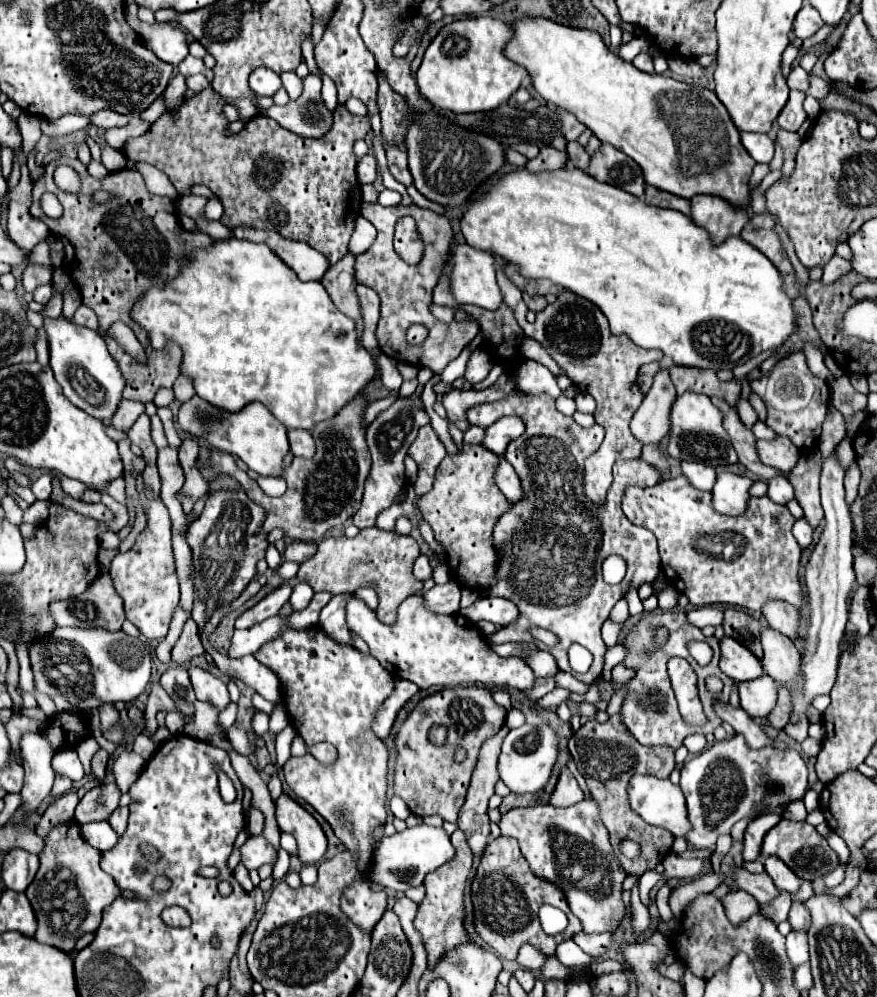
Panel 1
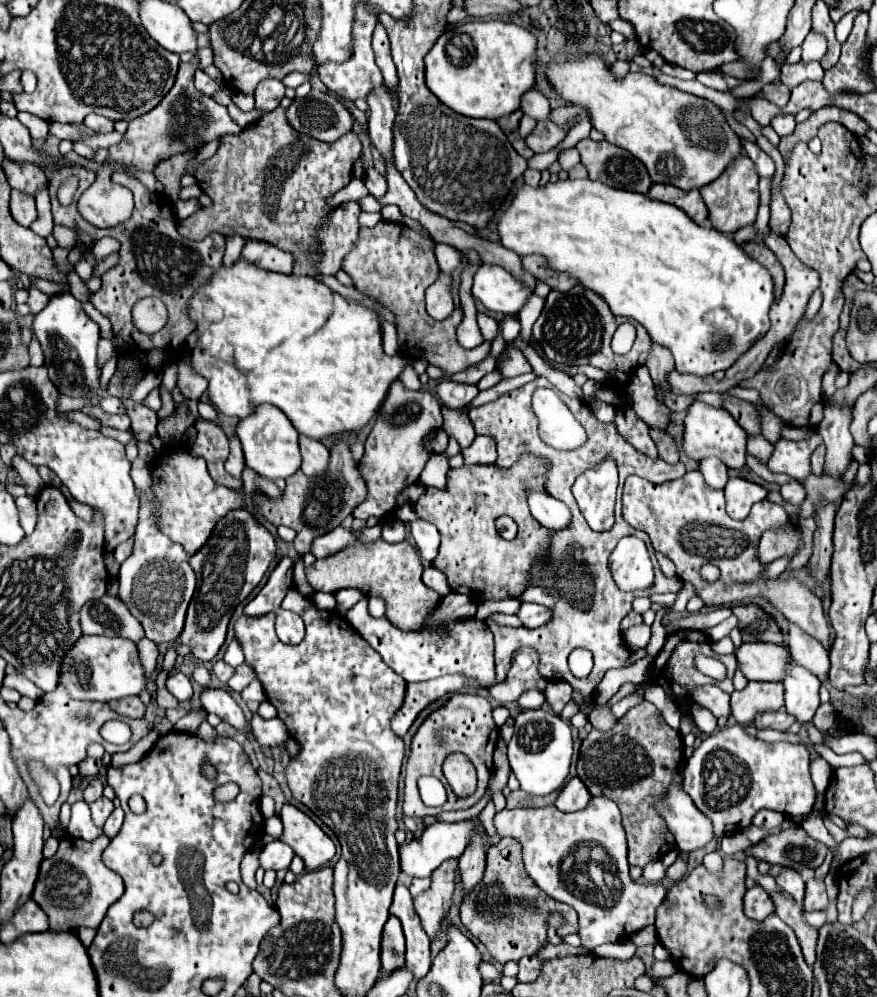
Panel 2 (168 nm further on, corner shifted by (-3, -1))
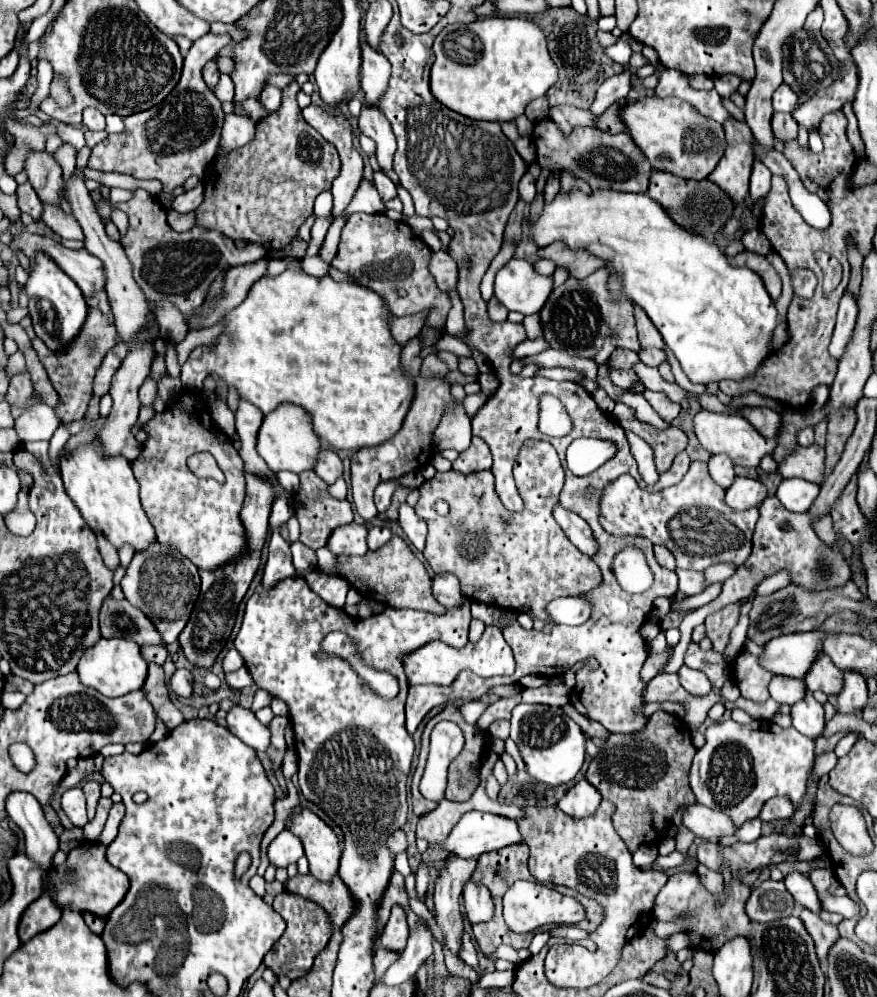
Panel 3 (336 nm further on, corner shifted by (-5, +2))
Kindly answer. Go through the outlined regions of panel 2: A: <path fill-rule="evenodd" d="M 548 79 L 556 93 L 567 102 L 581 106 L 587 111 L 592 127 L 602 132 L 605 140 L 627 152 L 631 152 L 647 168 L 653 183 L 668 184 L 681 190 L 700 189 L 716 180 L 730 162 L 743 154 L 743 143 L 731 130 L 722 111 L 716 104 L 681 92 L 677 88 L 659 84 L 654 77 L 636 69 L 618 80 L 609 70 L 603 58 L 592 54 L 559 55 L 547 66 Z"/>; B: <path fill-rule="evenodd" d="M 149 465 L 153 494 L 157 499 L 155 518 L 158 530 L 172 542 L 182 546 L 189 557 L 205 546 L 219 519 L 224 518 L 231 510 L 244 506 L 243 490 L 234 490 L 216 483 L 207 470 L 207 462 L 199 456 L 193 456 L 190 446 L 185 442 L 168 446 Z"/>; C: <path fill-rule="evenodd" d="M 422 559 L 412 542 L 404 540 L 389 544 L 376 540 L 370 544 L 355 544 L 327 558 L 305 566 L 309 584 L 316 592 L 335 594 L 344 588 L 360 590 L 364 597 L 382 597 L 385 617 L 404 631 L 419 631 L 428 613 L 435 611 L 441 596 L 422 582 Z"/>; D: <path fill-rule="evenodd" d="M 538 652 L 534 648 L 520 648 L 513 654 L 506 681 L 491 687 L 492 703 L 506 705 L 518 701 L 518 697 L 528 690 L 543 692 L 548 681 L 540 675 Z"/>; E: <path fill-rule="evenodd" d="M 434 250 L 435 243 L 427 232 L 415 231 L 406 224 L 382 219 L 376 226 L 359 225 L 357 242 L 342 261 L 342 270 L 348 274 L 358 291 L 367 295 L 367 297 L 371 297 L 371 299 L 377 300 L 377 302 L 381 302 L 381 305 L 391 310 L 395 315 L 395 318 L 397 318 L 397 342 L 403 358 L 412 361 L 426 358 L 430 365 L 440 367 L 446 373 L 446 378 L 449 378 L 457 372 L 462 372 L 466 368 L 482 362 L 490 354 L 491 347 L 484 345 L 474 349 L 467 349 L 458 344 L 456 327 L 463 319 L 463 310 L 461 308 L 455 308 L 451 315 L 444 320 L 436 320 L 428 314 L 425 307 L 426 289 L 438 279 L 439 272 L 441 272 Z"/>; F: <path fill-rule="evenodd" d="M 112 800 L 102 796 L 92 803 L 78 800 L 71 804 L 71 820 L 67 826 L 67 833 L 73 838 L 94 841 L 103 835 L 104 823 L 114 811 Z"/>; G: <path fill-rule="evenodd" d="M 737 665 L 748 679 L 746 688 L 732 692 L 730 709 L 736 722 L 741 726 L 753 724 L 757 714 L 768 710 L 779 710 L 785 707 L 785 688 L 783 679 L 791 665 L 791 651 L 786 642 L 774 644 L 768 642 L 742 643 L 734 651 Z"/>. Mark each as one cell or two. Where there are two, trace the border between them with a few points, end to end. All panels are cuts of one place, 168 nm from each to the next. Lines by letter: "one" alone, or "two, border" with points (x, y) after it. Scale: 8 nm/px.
A: one
B: one
C: one
D: one
E: one
F: two, border (89, 803), (88, 809), (91, 820), (96, 826), (101, 828)
G: two, border (749, 681), (766, 680), (782, 681)

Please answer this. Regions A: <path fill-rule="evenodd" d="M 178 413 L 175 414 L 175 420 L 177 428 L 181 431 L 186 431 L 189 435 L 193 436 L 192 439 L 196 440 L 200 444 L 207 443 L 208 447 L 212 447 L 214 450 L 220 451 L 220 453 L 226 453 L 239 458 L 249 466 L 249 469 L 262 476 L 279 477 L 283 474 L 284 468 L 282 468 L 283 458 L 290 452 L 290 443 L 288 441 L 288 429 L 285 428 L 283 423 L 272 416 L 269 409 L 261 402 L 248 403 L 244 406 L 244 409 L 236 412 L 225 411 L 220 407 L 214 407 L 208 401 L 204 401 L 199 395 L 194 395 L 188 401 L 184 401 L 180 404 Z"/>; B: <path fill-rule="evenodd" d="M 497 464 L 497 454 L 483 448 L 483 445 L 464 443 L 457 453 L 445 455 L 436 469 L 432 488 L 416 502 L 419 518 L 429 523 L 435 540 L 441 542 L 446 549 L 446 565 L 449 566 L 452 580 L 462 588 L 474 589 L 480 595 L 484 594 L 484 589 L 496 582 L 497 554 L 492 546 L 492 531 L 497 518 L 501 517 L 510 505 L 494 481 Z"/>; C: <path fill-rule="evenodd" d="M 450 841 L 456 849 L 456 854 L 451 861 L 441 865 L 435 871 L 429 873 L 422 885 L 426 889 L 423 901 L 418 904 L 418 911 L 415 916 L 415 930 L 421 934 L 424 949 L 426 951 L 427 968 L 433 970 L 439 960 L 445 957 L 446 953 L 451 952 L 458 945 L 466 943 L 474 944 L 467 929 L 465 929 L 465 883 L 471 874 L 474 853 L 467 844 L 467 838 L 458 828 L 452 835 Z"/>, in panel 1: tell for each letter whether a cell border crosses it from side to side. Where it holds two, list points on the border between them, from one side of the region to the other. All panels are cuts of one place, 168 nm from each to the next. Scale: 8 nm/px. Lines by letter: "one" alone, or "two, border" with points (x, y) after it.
A: one
B: one
C: one

